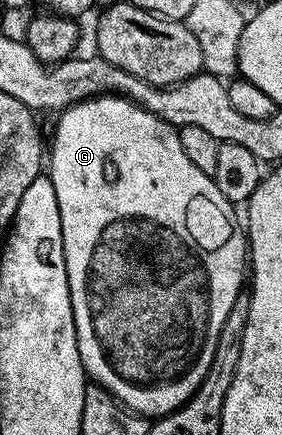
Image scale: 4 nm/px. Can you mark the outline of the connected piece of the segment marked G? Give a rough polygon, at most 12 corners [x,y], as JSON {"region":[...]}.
{"region":[[126,96],[49,140],[83,370],[148,418],[244,291],[240,213]]}

